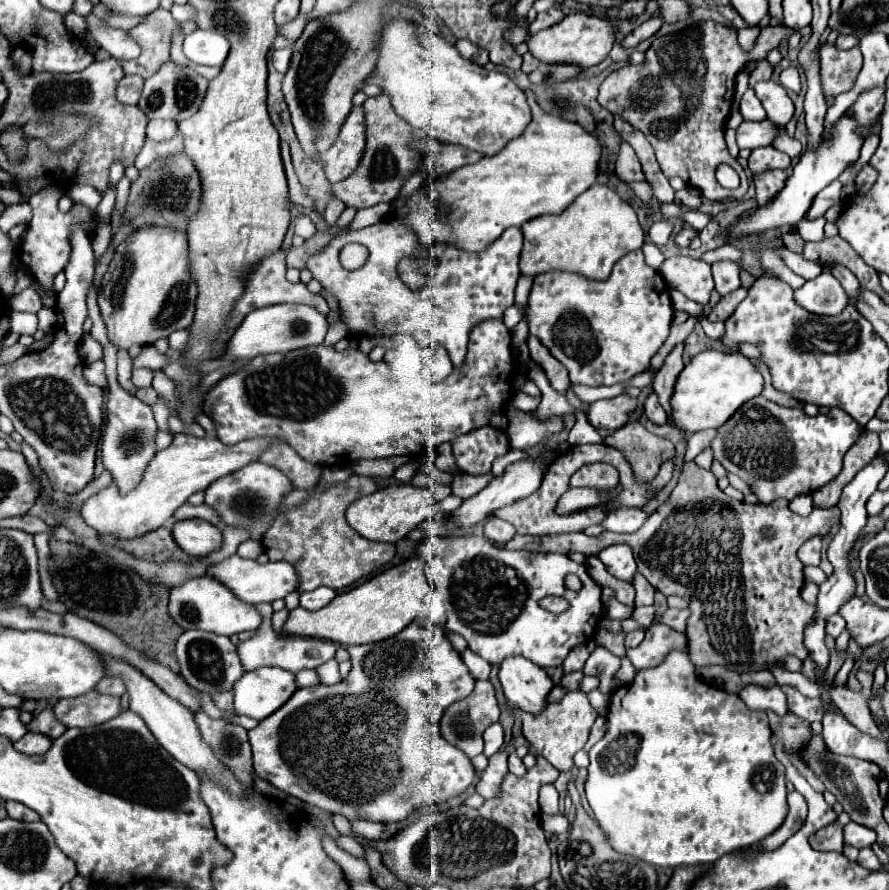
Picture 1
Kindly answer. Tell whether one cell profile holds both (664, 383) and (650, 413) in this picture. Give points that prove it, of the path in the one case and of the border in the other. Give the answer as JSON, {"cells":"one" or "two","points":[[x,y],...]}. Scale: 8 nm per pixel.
{"cells":"two","points":[[654,392],[657,394],[659,403],[662,405],[662,408],[666,411],[666,414],[668,414],[668,420],[670,422]]}

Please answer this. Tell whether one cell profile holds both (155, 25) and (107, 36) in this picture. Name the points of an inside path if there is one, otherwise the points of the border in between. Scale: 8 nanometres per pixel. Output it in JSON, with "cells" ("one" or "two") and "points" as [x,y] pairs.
{"cells":"two","points":[[119,61],[121,59],[131,61],[131,59],[137,59],[141,55],[141,47],[134,44],[133,40],[130,40],[127,32]]}

